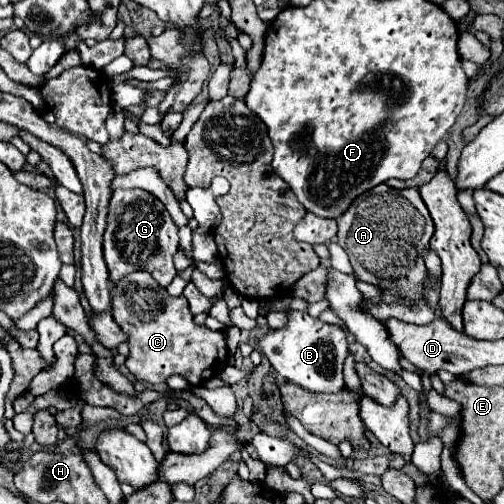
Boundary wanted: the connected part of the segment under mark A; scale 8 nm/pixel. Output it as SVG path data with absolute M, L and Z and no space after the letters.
M416 188L366 192L338 220L338 244L348 252L356 276L378 288L400 288L400 294L410 302L422 296L424 248L428 248L432 234L432 216Z

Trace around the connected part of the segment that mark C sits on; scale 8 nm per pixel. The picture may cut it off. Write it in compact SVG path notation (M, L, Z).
M138 270L120 278L112 286L110 296L112 316L116 324L130 336L130 356L126 360L126 368L136 376L136 380L160 384L166 382L168 376L180 374L190 384L198 386L212 376L218 376L228 364L226 336L212 332L206 326L196 326L188 300L184 296L170 296L150 272Z

